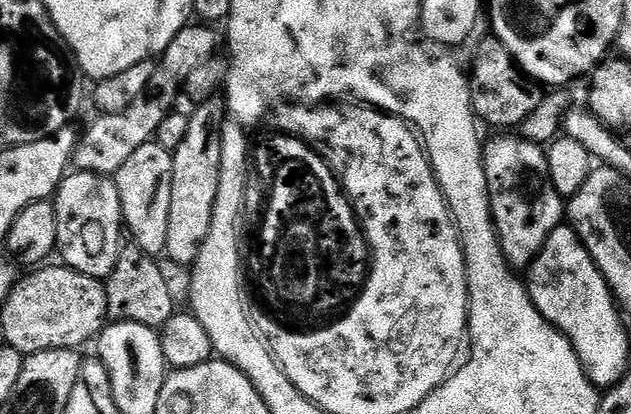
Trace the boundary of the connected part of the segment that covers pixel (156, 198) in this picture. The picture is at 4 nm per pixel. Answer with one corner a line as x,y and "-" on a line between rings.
159,141
142,145
130,155
130,161
115,173
116,188
124,214
124,225
131,242
136,243
146,254
160,257
165,254
166,229
170,229
170,185
172,184
172,152
166,150

